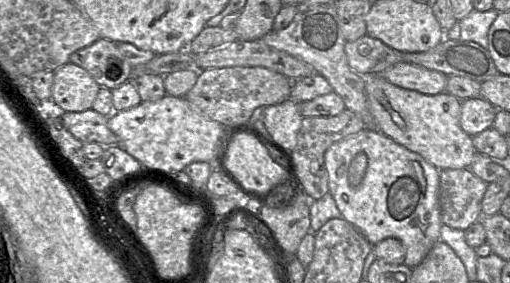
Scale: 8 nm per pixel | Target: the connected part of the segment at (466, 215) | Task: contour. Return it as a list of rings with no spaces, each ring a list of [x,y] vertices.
[[[469,168],[440,170],[439,202],[442,223],[466,230],[481,220],[481,205],[488,183]]]

